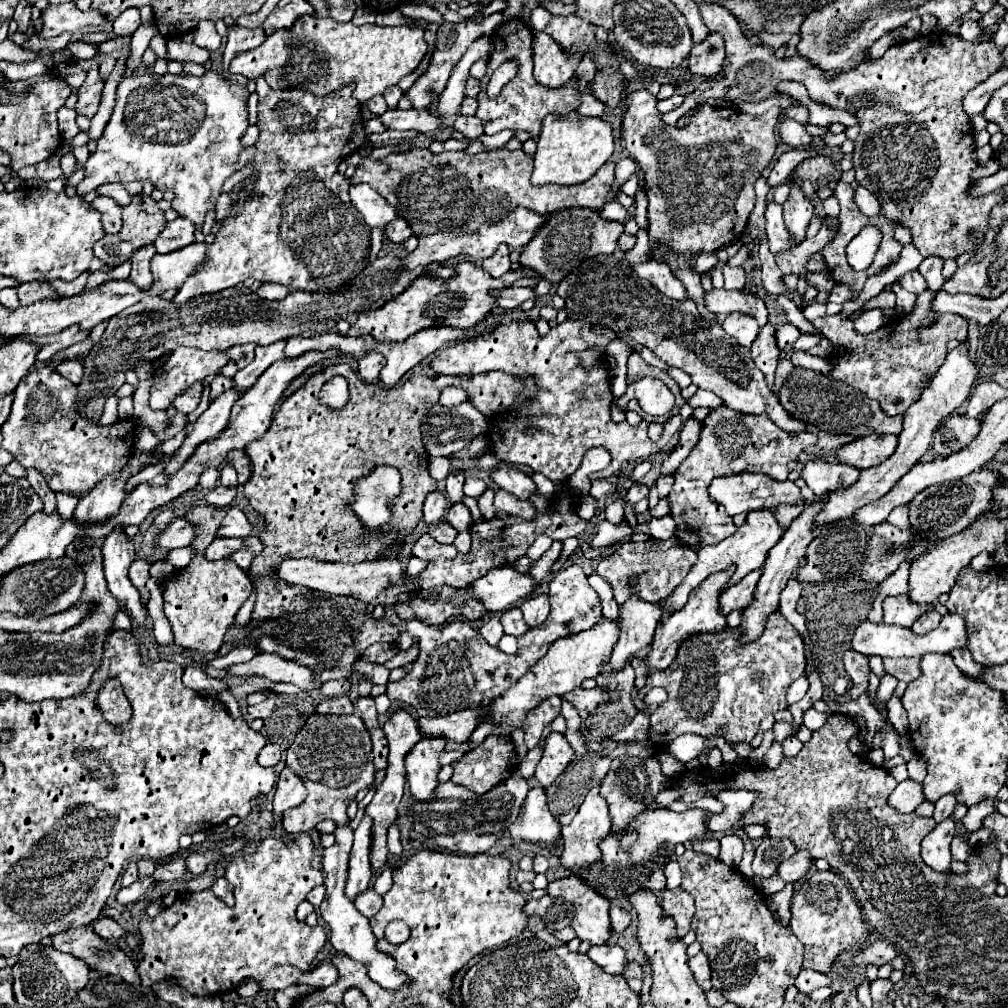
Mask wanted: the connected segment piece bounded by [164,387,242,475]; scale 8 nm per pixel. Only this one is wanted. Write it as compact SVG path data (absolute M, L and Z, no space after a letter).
M232 387L232 389L226 389L224 393L220 393L212 403L210 407L196 419L194 423L194 431L184 439L184 443L180 445L176 457L168 463L168 467L164 469L168 475L176 473L180 469L180 465L184 465L184 461L194 453L196 445L208 441L208 439L214 439L216 433L220 433L226 423L228 423L228 417L230 417L230 409L232 405L242 397L242 391Z

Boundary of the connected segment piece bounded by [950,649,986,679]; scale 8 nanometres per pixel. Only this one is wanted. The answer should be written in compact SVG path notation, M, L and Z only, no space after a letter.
M954 649L950 655L954 657L956 667L958 667L962 673L966 673L968 677L978 679L978 677L980 677L980 673L984 673L984 669L986 669L984 665L976 663L976 661L972 659L972 655L970 655L970 651L968 651L968 649Z

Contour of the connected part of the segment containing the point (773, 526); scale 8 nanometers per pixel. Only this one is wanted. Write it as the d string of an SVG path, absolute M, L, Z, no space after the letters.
M760 509L760 513L748 513L746 521L738 527L738 531L736 531L734 535L726 537L724 541L720 541L720 543L716 543L716 545L706 545L706 547L702 547L702 549L698 551L698 561L692 565L692 569L690 569L690 573L686 575L684 583L682 583L680 587L676 587L676 591L672 591L672 595L666 599L668 609L670 609L670 611L682 609L682 605L688 601L690 591L692 591L696 585L700 585L708 575L718 573L718 571L724 571L724 569L730 567L730 565L736 565L736 573L734 573L734 577L730 579L730 585L738 583L746 573L750 573L750 571L754 571L754 569L760 569L762 563L766 561L768 551L780 541L782 533L784 533L784 529L780 527L780 523L778 523L778 519L776 519L776 511L772 511L772 509L768 509L768 511L766 511L766 509Z

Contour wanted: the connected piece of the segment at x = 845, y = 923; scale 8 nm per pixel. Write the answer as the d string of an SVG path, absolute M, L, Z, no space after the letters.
M814 871L792 897L792 933L804 945L804 969L828 973L834 959L850 949L858 949L870 931L860 907L850 895L848 883L834 871Z

